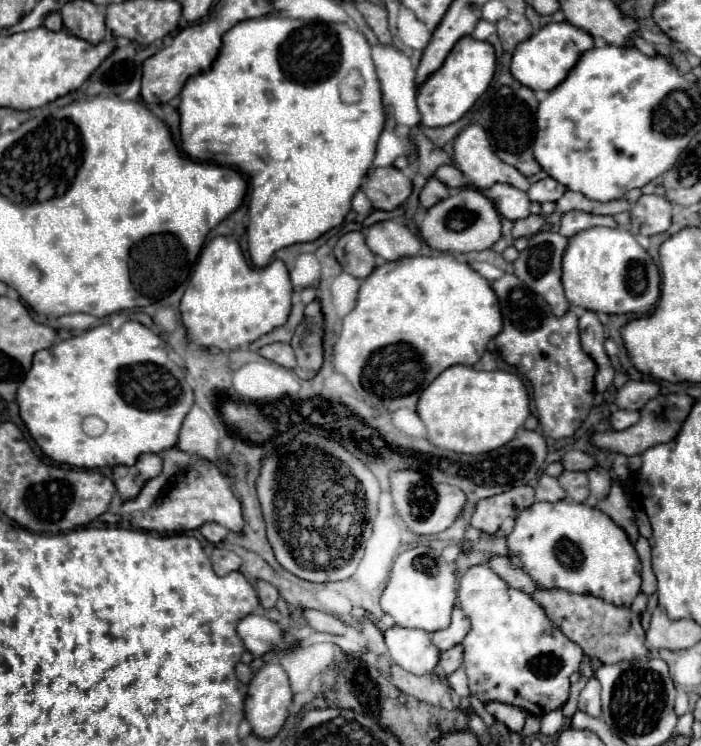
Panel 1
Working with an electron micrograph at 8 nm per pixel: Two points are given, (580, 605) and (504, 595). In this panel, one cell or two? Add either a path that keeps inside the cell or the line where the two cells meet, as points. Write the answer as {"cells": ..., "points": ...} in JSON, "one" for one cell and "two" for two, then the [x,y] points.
{"cells":"two","points":[[493,570],[512,588],[523,590],[526,594],[529,594],[529,597],[533,598],[533,601],[538,602],[544,609],[549,621],[561,631]]}

